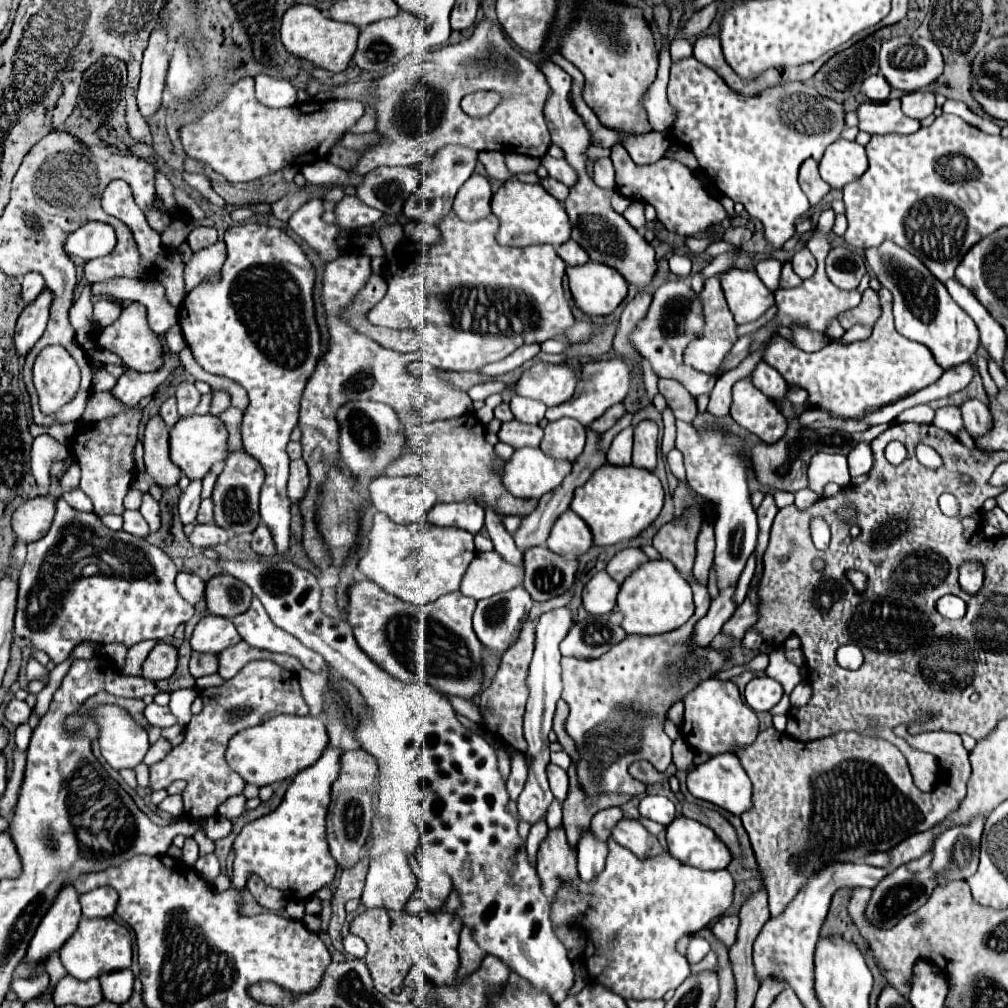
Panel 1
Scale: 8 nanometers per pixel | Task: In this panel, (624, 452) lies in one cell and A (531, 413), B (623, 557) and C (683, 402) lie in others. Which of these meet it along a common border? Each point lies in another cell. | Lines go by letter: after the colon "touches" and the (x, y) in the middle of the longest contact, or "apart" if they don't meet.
A: apart
B: apart
C: apart

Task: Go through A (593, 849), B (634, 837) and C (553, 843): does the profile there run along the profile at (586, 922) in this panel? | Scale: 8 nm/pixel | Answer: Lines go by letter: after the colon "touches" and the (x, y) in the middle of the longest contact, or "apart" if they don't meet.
A: touches (603, 866)
B: touches (632, 851)
C: touches (559, 886)

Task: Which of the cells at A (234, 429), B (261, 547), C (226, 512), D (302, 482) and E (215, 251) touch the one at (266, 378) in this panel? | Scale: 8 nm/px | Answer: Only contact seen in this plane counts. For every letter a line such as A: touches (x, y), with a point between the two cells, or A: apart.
A: touches (241, 431)
B: touches (271, 535)
C: touches (263, 480)
D: touches (287, 483)
E: touches (225, 253)

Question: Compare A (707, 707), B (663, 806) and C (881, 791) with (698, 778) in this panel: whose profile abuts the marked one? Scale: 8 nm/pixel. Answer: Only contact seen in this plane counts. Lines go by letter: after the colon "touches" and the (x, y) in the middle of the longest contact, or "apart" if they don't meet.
A: touches (722, 753)
B: apart
C: touches (750, 782)

